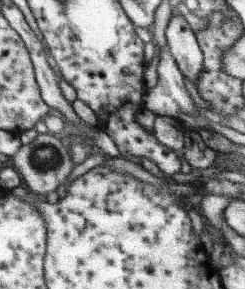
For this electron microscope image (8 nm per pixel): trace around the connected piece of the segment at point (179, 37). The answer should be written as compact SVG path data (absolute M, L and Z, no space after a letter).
M173 16L165 35L167 47L185 79L197 84L199 75L204 70L204 54L198 43L197 33L193 32L183 17Z

